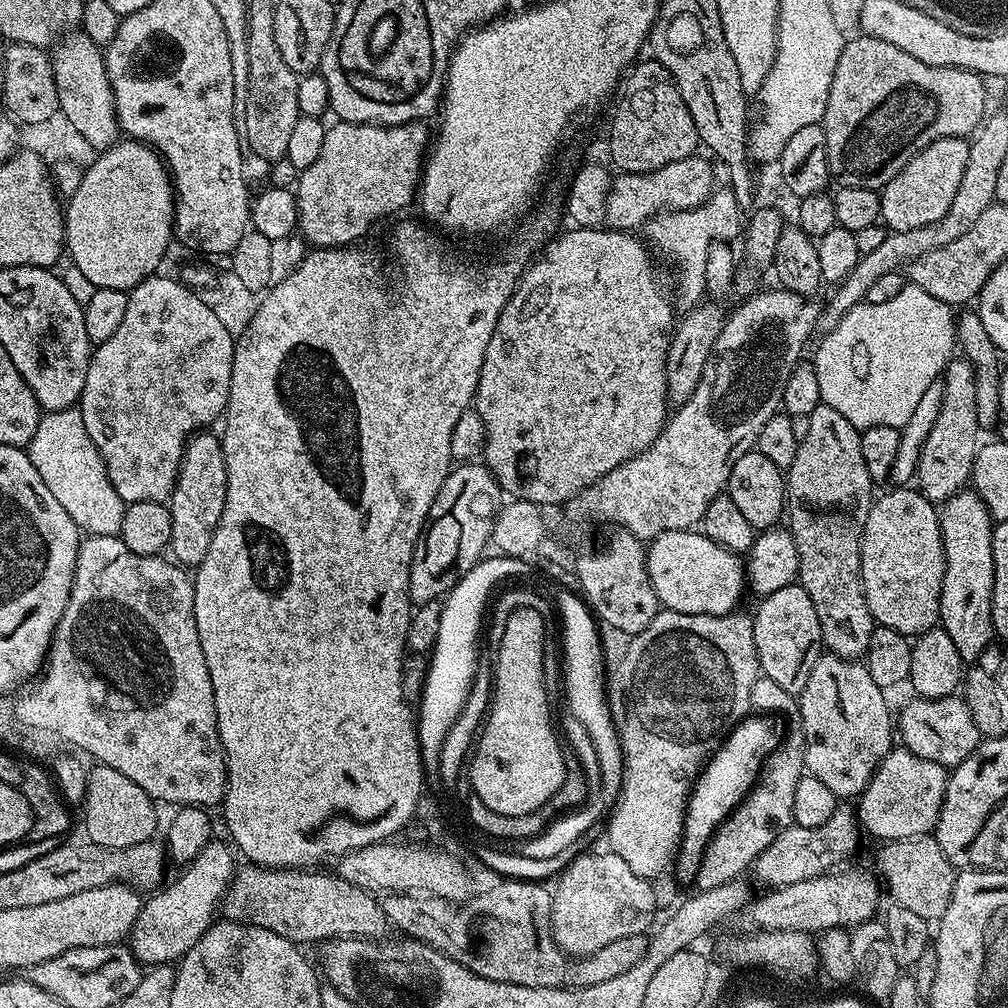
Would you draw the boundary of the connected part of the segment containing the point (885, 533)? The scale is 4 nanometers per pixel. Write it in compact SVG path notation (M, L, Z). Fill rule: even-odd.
M896 486L885 496L877 495L872 501L869 517L866 519L864 533L861 534L861 585L864 588L866 603L870 608L875 623L882 628L898 630L898 634L915 638L931 628L937 627L940 618L940 595L942 594L942 578L944 577L944 543L940 533L940 514L937 505L925 498L924 493L912 486Z

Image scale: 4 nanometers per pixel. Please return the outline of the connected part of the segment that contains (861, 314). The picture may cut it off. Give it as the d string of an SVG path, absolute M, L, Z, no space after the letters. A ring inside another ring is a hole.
M914 283L905 286L890 302L855 304L834 330L823 333L824 341L816 348L814 367L822 403L834 407L859 430L874 426L903 428L910 414L918 410L918 401L926 394L926 386L941 379L948 361L957 351L956 321L953 305L926 294L926 290Z

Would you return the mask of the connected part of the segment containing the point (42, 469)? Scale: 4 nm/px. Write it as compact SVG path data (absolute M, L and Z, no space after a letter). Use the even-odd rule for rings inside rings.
M79 407L44 412L38 422L38 430L34 430L34 438L26 445L26 451L50 494L54 494L62 510L74 518L81 533L88 536L120 535L126 505L106 474L98 446L94 446L90 434L86 434L86 422L82 422Z

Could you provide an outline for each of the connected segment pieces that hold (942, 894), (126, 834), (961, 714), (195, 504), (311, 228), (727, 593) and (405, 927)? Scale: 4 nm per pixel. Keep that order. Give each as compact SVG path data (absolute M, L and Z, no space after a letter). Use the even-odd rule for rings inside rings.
M933 835L908 840L889 841L880 846L876 864L881 881L892 894L891 899L908 910L913 910L924 920L939 921L952 901L953 886L956 884L956 866L950 863Z
M97 763L95 767L89 771L88 781L86 782L86 794L82 805L82 811L84 811L84 832L88 835L85 837L91 843L103 848L138 846L138 842L146 842L153 839L157 835L155 833L157 801L152 800L150 794L146 794L146 790L142 790L142 786L138 786L138 782L130 782L130 778L126 778L126 774L122 774L118 769L101 763Z
M959 695L943 696L937 700L912 701L898 712L898 740L903 747L918 754L920 760L938 762L943 768L952 770L963 762L981 742L981 734L968 704Z
M215 431L195 433L184 447L180 472L167 505L170 510L170 552L173 552L175 563L181 566L200 564L202 558L206 558L206 550L210 550L210 538L214 538L218 518L222 518L222 506L226 506L226 462L220 437Z
M336 122L325 131L322 138L322 151L318 154L318 159L310 166L306 166L299 173L299 179L295 184L296 193L296 219L298 221L299 235L304 235L306 239L316 248L342 248L345 246L355 245L356 240L360 240L368 231L371 230L372 224L382 219L383 216L392 216L395 212L400 212L408 203L415 201L418 196L418 185L422 175L426 153L430 148L430 132L423 128L423 123L413 122L410 124L345 124Z
M670 530L656 536L647 545L648 577L654 586L654 594L665 609L688 615L724 616L735 613L740 594L746 590L746 564L737 553L710 542L710 538L700 530Z
M504 878L501 884L493 886L489 892L480 897L469 899L467 902L453 903L443 900L441 896L431 894L413 894L408 890L401 890L395 894L383 897L384 913L389 925L396 928L397 933L414 940L423 940L424 943L446 953L462 966L466 966L474 974L494 982L506 982L518 986L534 986L535 988L584 988L597 986L607 982L626 970L633 969L647 954L650 940L645 933L629 934L624 938L617 938L610 945L589 956L579 958L570 956L562 951L552 939L552 909L550 907L550 892L544 889L545 885L530 880Z

